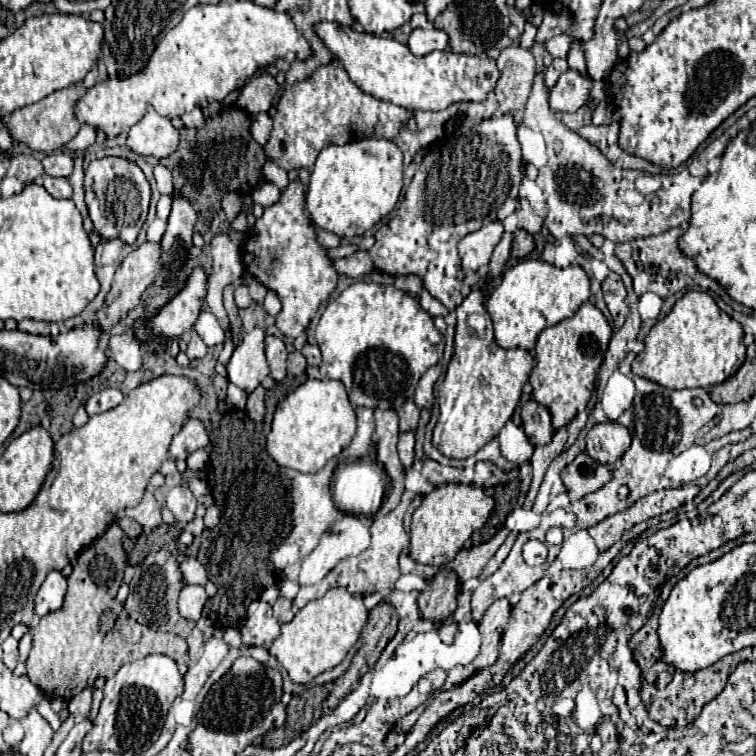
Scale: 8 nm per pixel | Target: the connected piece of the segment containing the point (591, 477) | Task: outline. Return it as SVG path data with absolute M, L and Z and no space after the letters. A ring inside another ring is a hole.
M580 453L570 465L562 471L562 481L568 489L570 501L578 501L588 493L598 491L602 485L606 485L612 479L612 473L608 467L596 463L586 453Z

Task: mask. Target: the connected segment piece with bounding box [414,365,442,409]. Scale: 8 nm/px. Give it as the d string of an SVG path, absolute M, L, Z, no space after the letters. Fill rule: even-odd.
M436 365L436 367L430 367L422 375L422 379L420 379L418 387L416 387L416 393L414 393L414 403L416 403L418 409L432 409L432 405L434 405L434 383L440 377L440 373L442 371Z

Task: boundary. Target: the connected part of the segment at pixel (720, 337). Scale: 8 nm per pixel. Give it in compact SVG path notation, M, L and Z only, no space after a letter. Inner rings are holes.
M688 291L672 311L646 335L644 349L632 363L632 373L668 389L710 387L734 375L746 359L744 331L704 291Z

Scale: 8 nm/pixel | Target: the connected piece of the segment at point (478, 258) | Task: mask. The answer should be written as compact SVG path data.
M492 221L488 225L484 225L478 231L468 233L464 239L460 239L458 249L460 249L460 259L462 259L462 267L478 271L484 265L488 265L494 247L498 245L500 237L502 237L504 229L500 221Z

